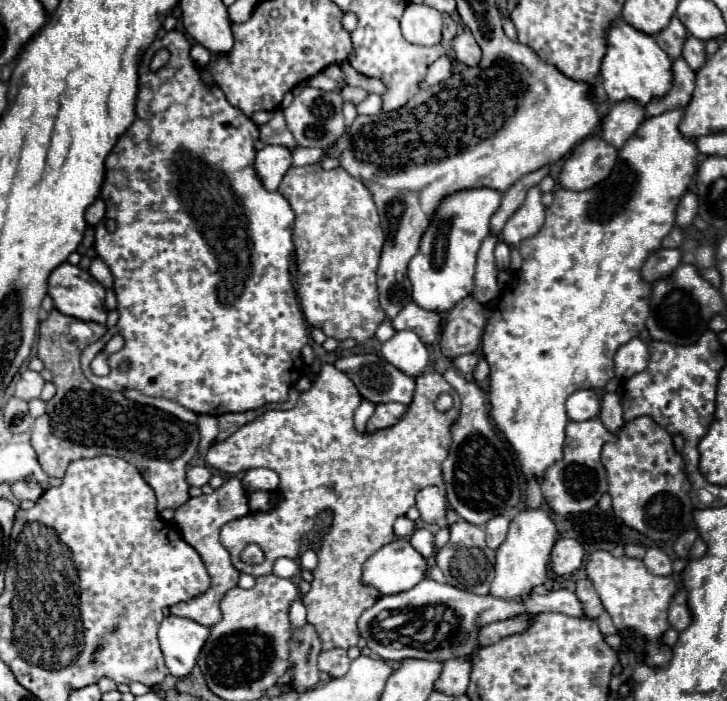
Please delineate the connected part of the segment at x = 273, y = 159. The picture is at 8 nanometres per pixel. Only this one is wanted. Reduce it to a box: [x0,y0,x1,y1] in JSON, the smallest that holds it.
[254,145,292,191]

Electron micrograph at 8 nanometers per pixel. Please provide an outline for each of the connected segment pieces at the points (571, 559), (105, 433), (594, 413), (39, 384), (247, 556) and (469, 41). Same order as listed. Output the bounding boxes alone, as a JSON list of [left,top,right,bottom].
[[550,539,584,575],[32,309,198,511],[566,391,598,421],[16,371,44,401],[241,544,264,564],[454,33,482,67]]

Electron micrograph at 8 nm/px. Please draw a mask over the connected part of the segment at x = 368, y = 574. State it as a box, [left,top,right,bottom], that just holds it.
[362,539,428,595]

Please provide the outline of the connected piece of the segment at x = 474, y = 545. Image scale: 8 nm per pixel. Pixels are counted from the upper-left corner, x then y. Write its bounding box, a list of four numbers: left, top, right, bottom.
[436,519,494,595]

